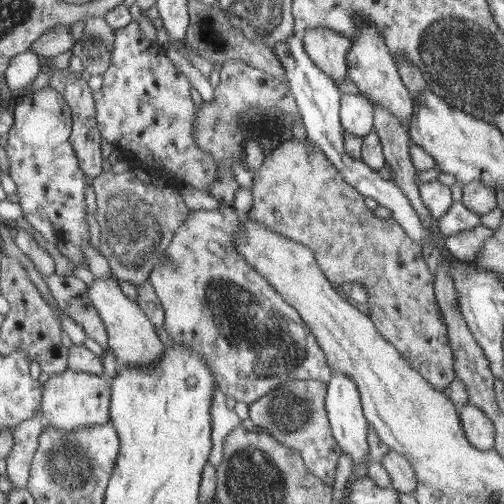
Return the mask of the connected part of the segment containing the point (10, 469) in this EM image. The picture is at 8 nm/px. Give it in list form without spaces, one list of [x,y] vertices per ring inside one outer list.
[[[38,414],[38,416],[33,416],[29,420],[23,420],[21,424],[15,426],[13,431],[13,447],[9,452],[6,459],[6,470],[7,477],[11,480],[13,484],[13,490],[20,490],[22,488],[27,488],[29,482],[29,473],[32,472],[33,458],[39,445],[39,438],[41,432],[43,431],[44,424],[47,422],[46,414]]]

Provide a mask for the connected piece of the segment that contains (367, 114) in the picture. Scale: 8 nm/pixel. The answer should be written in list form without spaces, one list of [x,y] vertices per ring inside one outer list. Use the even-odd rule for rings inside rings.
[[[342,93],[340,117],[341,125],[350,135],[365,137],[375,130],[372,105],[362,95]]]

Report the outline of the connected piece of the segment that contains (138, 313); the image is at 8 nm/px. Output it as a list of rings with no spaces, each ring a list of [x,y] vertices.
[[[112,277],[97,278],[88,287],[90,302],[101,316],[101,320],[107,330],[109,347],[117,358],[118,366],[150,368],[154,361],[163,357],[164,344],[156,334],[154,324],[141,310],[137,302],[126,298],[120,290],[120,286],[112,280]]]

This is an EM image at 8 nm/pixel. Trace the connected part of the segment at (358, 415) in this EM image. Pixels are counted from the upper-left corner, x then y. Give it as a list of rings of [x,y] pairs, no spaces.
[[[333,372],[333,377],[328,386],[328,396],[325,398],[325,406],[328,409],[329,422],[332,424],[333,437],[337,439],[344,454],[349,454],[352,457],[354,467],[364,467],[365,470],[368,464],[372,462],[368,454],[368,422],[362,414],[362,407],[360,406],[360,390],[354,384],[354,380],[342,372]]]

